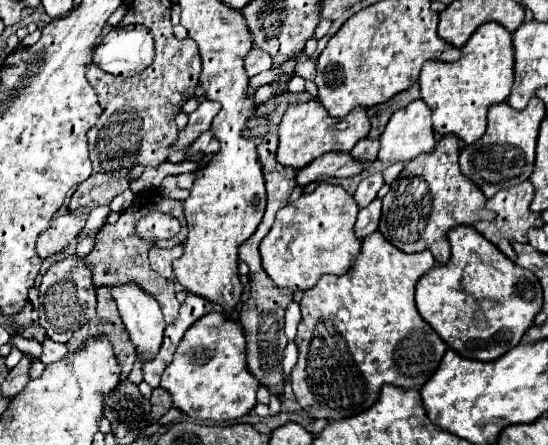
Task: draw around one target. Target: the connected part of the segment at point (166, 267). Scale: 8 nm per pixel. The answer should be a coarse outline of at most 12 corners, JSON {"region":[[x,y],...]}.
{"region":[[182,243],[170,249],[154,247],[150,265],[156,273],[172,277],[172,261],[182,255]]}

